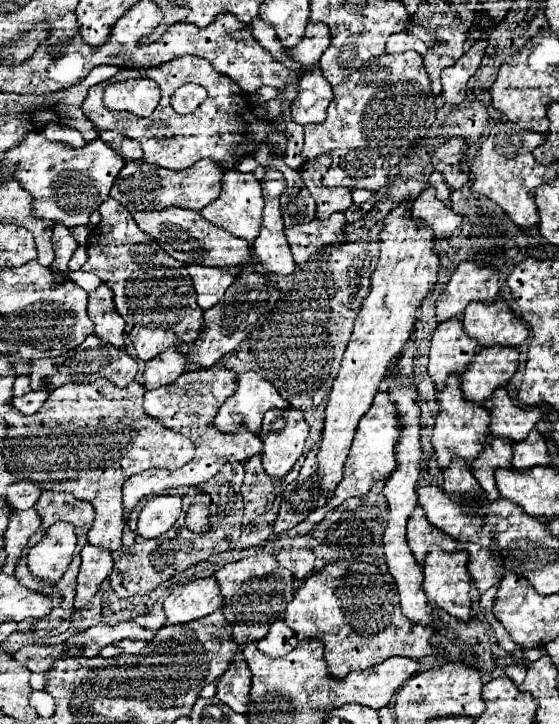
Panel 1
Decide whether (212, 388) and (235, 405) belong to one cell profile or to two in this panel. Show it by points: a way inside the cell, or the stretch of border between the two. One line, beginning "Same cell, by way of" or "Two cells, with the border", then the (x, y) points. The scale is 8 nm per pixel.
Two cells, with the border (238, 375), (236, 391), (225, 401), (225, 403), (221, 405), (221, 408), (219, 409), (219, 412), (217, 413), (217, 416), (215, 417), (213, 423)

